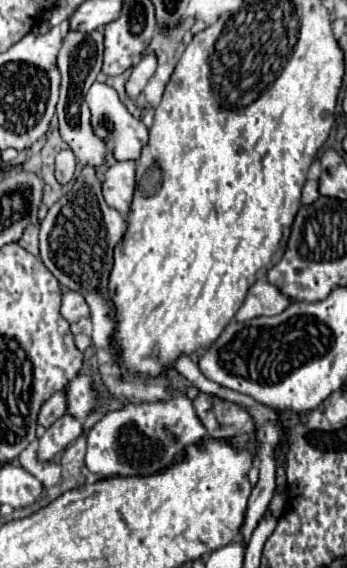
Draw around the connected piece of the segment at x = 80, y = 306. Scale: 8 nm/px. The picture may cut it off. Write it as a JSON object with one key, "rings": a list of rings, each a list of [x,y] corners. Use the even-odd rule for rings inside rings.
{"rings":[[[63,291],[63,297],[61,297],[61,315],[69,323],[89,315],[89,307],[87,307],[83,295],[77,295],[73,291]]]}

